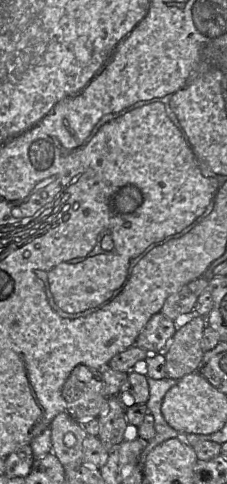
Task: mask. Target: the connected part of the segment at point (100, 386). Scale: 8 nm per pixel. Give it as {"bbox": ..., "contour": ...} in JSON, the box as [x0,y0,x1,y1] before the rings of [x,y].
{"bbox":[63,365,107,424],"contour":[[[77,365],[63,385],[65,412],[81,424],[98,418],[107,402],[102,374],[103,370]]]}

